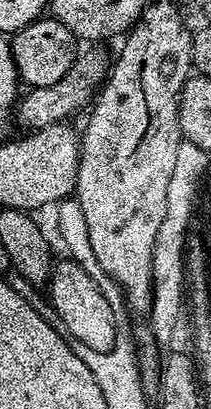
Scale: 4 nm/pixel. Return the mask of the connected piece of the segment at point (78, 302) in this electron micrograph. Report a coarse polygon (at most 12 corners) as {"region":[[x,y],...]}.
{"region":[[75,260],[46,285],[71,339],[105,352],[116,343],[116,312]]}

